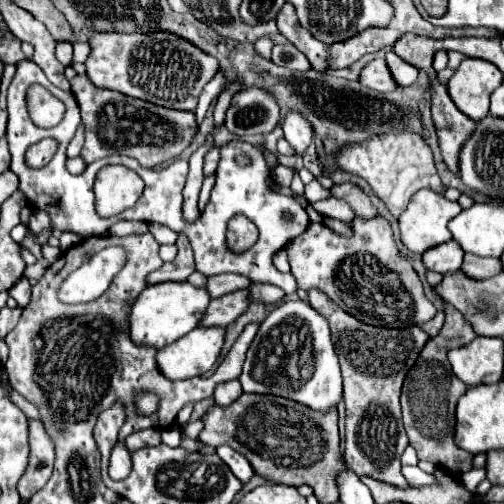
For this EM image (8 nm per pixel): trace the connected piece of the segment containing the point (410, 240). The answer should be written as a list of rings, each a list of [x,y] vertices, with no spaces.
[[[419,190],[411,196],[407,210],[397,218],[399,220],[399,232],[401,232],[401,242],[411,250],[411,252],[425,252],[433,246],[439,246],[443,242],[449,242],[451,232],[447,230],[447,222],[461,212],[461,206],[457,202],[449,202],[441,194],[435,194],[433,190]]]

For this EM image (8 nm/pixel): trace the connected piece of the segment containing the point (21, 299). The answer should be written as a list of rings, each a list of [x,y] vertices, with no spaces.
[[[21,278],[11,290],[9,290],[9,296],[15,298],[19,302],[21,308],[25,308],[25,304],[29,302],[29,292],[31,292],[31,284],[27,278]]]

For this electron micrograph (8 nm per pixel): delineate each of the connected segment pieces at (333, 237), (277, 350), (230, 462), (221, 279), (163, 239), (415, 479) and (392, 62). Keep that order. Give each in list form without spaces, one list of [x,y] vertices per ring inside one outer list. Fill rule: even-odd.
[[[353,220],[351,238],[341,238],[323,223],[311,222],[305,234],[287,244],[287,254],[299,288],[321,290],[341,310],[365,324],[409,328],[431,320],[437,312],[425,298],[411,264],[399,258],[387,220]]]
[[[305,300],[283,302],[261,322],[259,332],[247,350],[239,380],[243,392],[249,394],[283,396],[321,414],[337,408],[343,396],[343,384],[327,320],[319,312],[313,312]],[[293,354],[295,368],[289,368],[289,358]]]
[[[221,446],[221,448],[217,448],[217,454],[219,454],[219,458],[231,468],[231,472],[233,472],[241,482],[247,482],[247,480],[253,476],[251,464],[249,464],[239,452],[235,452],[233,448]]]
[[[217,274],[217,276],[211,276],[207,280],[207,292],[211,298],[219,298],[219,296],[225,296],[229,292],[235,292],[235,290],[241,290],[241,288],[247,288],[251,282],[245,280],[243,276],[237,276],[237,274]]]
[[[158,223],[148,224],[148,229],[160,245],[175,244],[178,237],[178,234],[170,228]]]
[[[403,466],[403,476],[409,480],[409,486],[437,486],[439,480],[433,474],[423,472],[419,466]]]
[[[387,52],[385,60],[387,60],[387,68],[391,70],[391,76],[399,88],[405,88],[417,80],[419,70],[413,68],[411,64],[407,64],[405,60],[401,60],[395,52]]]

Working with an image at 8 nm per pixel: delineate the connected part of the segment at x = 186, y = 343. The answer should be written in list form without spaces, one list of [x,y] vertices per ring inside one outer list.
[[[195,328],[181,340],[157,352],[159,372],[169,380],[185,380],[205,374],[223,346],[223,328]]]

